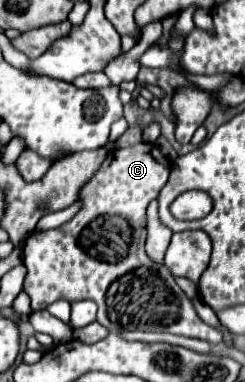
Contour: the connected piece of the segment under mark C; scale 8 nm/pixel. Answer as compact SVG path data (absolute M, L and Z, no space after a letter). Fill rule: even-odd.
M139 143L127 149L113 149L109 151L107 159L103 161L101 169L95 173L95 177L81 189L81 211L67 223L63 223L57 229L49 231L35 231L31 237L27 237L23 247L23 263L27 267L25 275L25 293L31 297L31 311L45 311L53 301L65 299L69 303L91 299L97 303L97 321L107 327L109 331L159 331L159 333L173 333L183 337L195 337L209 341L211 345L221 343L221 333L207 323L203 323L191 301L185 297L185 293L177 287L171 271L163 265L153 263L143 249L145 241L145 209L151 199L157 197L159 189L165 185L171 171L171 161L163 157L157 145L151 143ZM121 225L129 225L129 235L125 235L127 243L127 255L113 263L109 261L109 253L125 251L123 247L123 235L125 231L119 231Z

